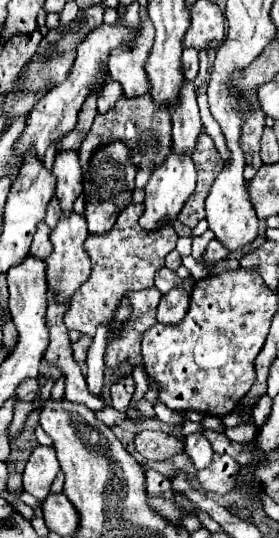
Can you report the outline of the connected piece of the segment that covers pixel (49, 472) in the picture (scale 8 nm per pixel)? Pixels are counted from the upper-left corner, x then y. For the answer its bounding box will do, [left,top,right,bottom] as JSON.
[22,446,60,502]

